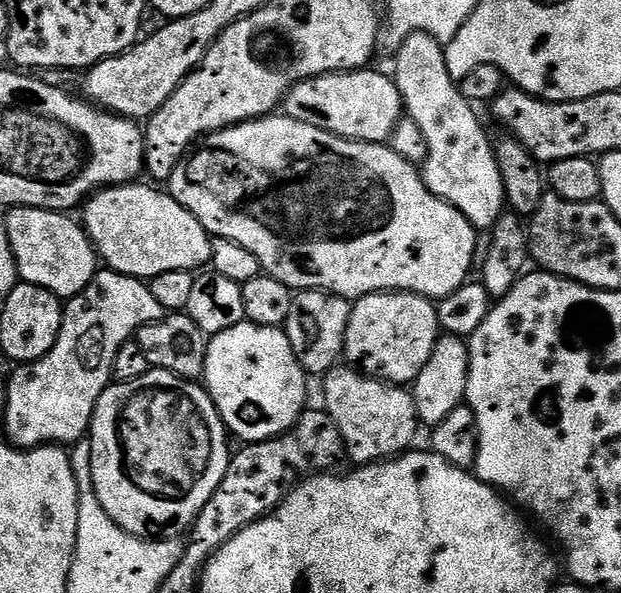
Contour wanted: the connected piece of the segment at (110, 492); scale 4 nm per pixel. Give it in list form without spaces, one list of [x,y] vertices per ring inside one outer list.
[[[151,369],[145,375],[141,375],[141,379],[115,381],[108,385],[95,408],[89,436],[93,443],[91,485],[95,489],[95,494],[101,503],[101,507],[125,532],[132,533],[138,537],[149,537],[152,539],[179,537],[190,530],[195,523],[195,518],[198,517],[205,507],[205,503],[209,503],[213,491],[217,491],[217,487],[221,487],[221,479],[225,479],[225,471],[229,467],[233,456],[232,450],[227,450],[229,430],[219,417],[217,407],[213,403],[213,399],[207,394],[206,388],[202,384],[195,381],[187,381],[184,377],[178,377],[164,369]]]

